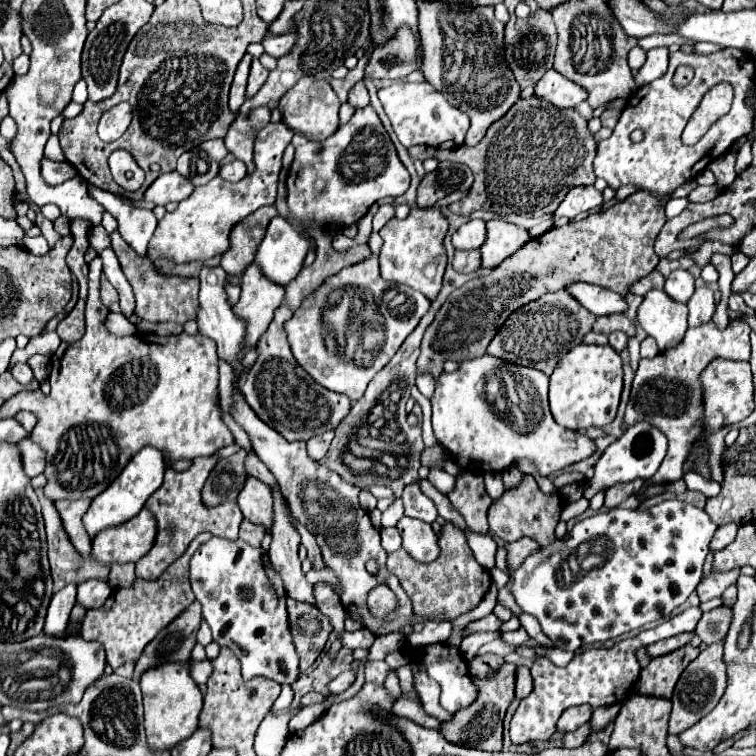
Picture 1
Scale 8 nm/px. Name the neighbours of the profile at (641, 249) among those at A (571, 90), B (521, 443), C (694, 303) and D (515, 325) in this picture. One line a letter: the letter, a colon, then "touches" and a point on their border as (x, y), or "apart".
A: apart
B: touches (473, 358)
C: apart
D: touches (519, 308)

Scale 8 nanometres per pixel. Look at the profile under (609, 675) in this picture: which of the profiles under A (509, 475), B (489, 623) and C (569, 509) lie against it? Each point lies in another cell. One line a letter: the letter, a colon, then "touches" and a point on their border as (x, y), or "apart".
A: apart
B: apart
C: apart

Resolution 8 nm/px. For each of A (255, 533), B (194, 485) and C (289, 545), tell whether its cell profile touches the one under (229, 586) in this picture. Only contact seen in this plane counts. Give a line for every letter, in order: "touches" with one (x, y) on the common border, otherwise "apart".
A: touches (248, 542)
B: touches (224, 537)
C: touches (278, 573)

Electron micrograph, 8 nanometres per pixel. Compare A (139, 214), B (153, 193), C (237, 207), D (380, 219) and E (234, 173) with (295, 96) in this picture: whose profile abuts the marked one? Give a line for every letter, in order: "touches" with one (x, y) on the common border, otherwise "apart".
A: apart
B: apart
C: touches (288, 127)
D: apart
E: apart

